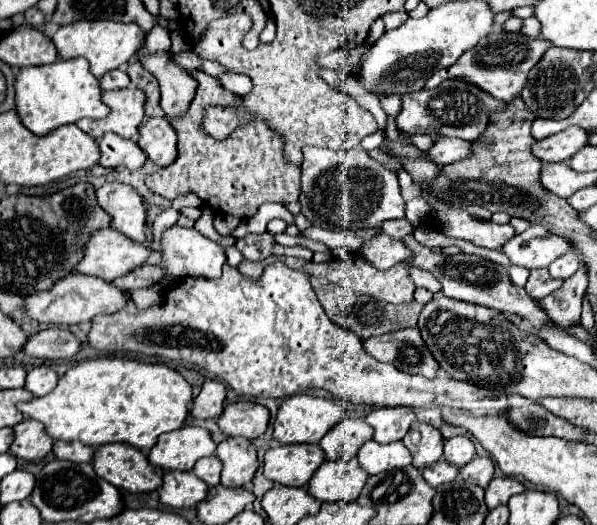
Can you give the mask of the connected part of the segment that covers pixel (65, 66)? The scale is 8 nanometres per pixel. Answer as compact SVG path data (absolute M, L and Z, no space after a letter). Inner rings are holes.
M84 58L74 60L58 60L46 66L28 66L20 68L16 76L16 112L20 122L36 136L46 136L50 130L74 124L80 118L106 118L110 108L100 102L100 84L90 74L90 64Z

